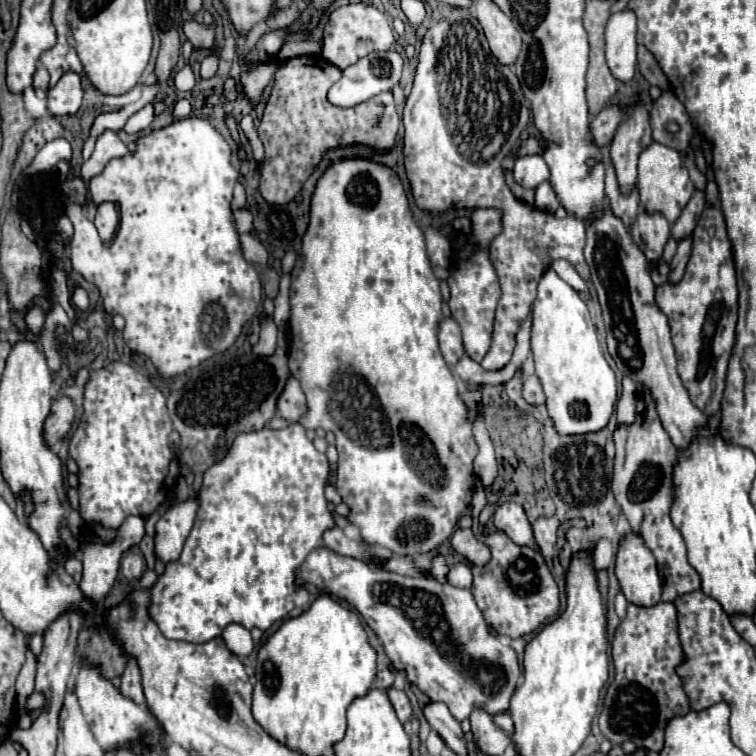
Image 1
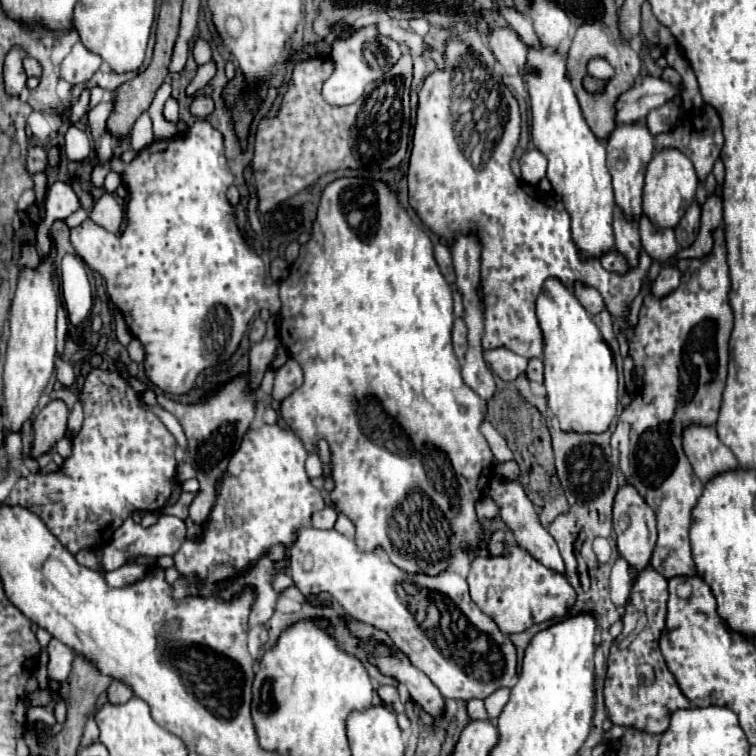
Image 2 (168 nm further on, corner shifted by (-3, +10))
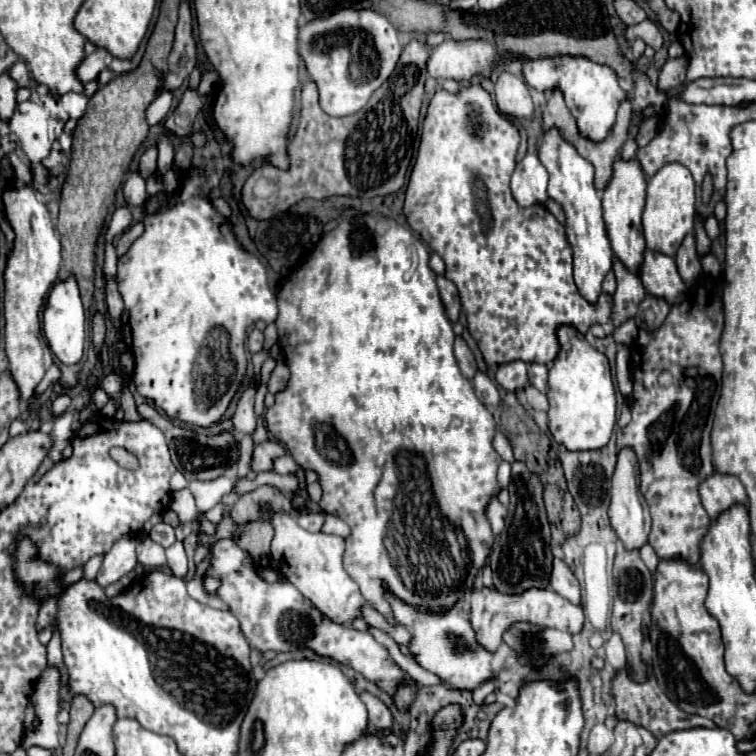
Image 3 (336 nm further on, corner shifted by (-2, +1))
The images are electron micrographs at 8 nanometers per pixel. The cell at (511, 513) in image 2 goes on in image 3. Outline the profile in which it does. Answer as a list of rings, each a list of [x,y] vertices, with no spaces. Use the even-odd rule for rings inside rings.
[[[553,557],[553,569],[551,569],[551,589],[557,591],[561,597],[569,599],[571,603],[579,605],[579,581],[575,579],[573,571],[557,557]]]

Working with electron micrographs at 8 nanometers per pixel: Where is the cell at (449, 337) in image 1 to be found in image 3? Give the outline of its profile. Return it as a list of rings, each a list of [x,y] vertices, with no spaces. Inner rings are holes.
[[[455,337],[455,359],[457,359],[457,363],[459,363],[461,373],[463,373],[467,379],[471,379],[471,377],[475,375],[475,371],[477,371],[477,363],[475,363],[473,351],[469,349],[469,345],[465,343],[463,337]]]

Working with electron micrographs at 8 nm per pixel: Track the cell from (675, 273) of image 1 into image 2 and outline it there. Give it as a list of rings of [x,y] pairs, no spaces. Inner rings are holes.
[[[664,266],[658,274],[658,278],[652,282],[650,294],[656,298],[668,296],[672,290],[676,290],[680,284],[680,272],[676,266]]]

